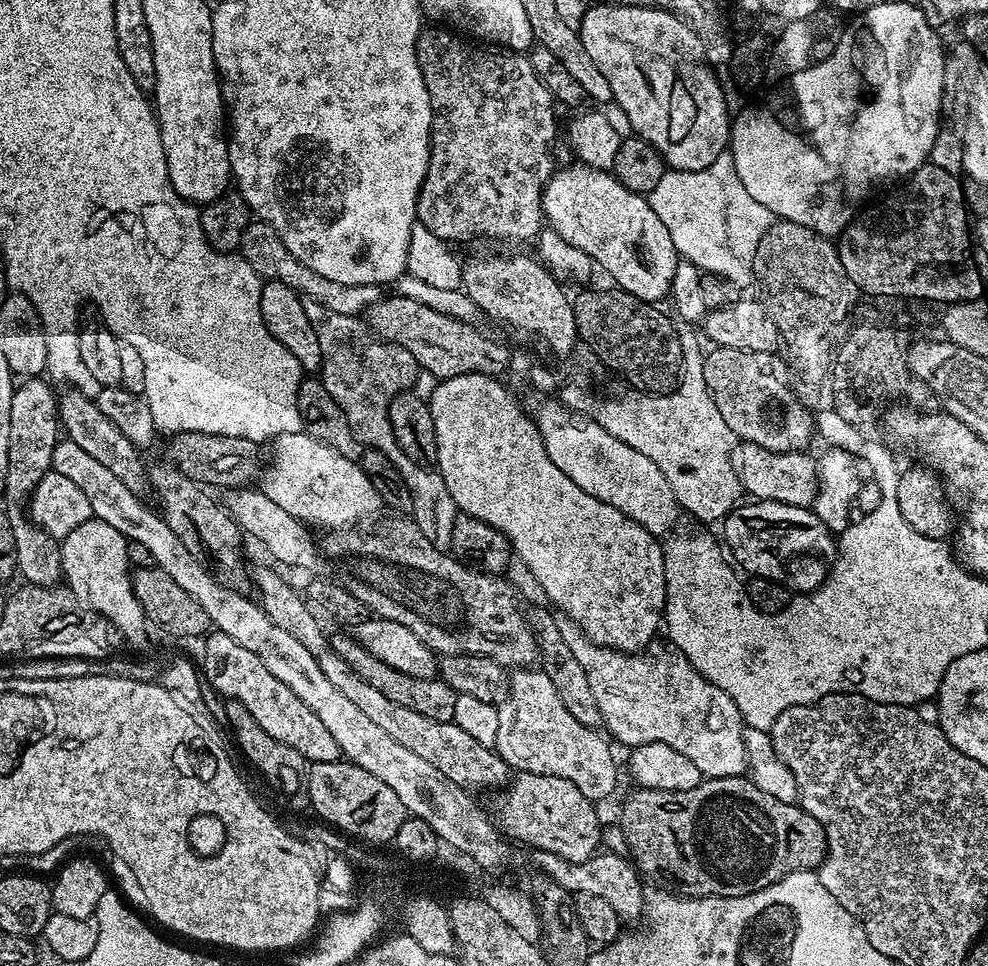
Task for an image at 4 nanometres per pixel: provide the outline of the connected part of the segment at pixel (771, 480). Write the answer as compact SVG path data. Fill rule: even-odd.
M741 443L736 472L740 476L740 486L749 492L752 500L773 500L790 506L806 508L812 506L817 496L817 461L808 457L807 451L775 452L762 446Z

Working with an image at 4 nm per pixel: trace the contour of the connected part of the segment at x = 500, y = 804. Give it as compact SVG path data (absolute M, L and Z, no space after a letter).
M521 772L513 775L506 787L497 791L495 796L496 801L492 804L493 809L491 808L494 813L494 823L509 841L521 840L522 843L529 844L529 849L558 854L558 858L566 858L570 862L586 862L591 856L596 855L601 847L602 823L600 824L599 818L596 817L597 805L588 800L586 794L582 794L582 790L574 786L574 782L566 778Z

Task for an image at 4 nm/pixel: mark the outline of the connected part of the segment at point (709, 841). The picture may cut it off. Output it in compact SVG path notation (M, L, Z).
M747 775L731 776L730 778L704 778L701 779L698 786L694 786L694 790L654 790L653 788L637 787L636 792L632 792L624 800L624 805L620 808L620 820L618 826L624 835L624 847L627 855L633 864L636 865L641 877L652 880L664 880L663 887L671 890L673 893L682 896L738 896L750 894L752 891L762 890L766 886L776 884L780 879L786 878L790 874L800 869L819 869L820 863L828 854L828 843L826 842L826 834L822 830L822 826L818 822L818 818L814 818L801 808L799 803L787 804L780 802L771 794L766 794L760 790L755 782Z

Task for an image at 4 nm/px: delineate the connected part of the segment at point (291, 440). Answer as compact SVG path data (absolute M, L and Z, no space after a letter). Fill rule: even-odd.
M307 432L282 434L271 441L272 465L265 467L262 472L262 491L270 502L282 506L286 514L294 514L304 524L320 528L348 528L359 520L368 520L379 508L382 508L380 495L370 486L370 478L360 469L359 463L342 454L338 450L330 450L322 442L318 442Z

